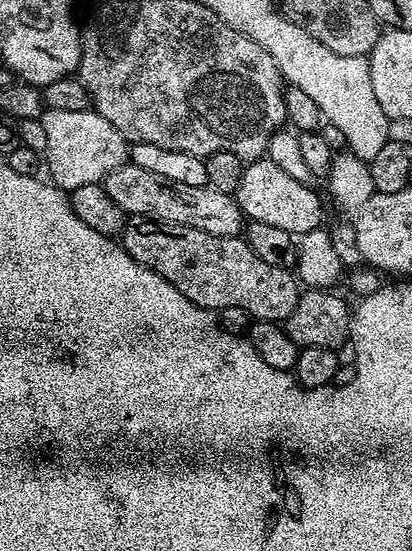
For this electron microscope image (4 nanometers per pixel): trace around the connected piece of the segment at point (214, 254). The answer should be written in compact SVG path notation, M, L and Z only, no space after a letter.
M128 218L121 232L123 248L141 265L152 267L165 281L189 297L199 307L205 307L212 313L224 311L226 307L245 309L252 320L268 319L271 323L282 324L293 313L301 294L300 284L296 276L288 268L268 265L261 261L253 249L249 249L246 238L243 237L213 237L209 233L201 233L201 229L154 223L151 219Z

